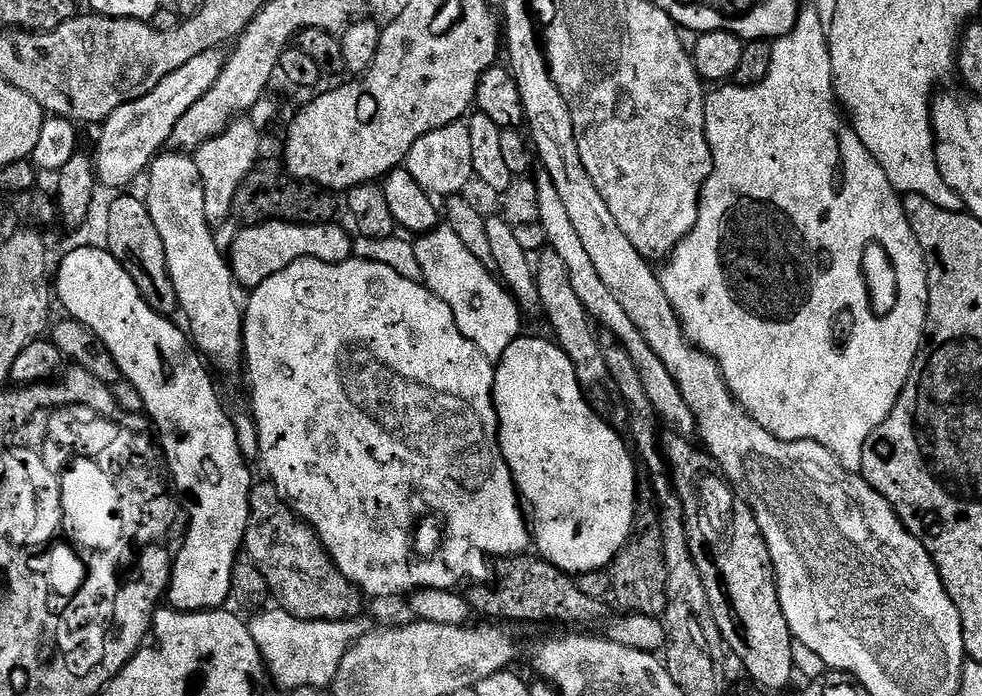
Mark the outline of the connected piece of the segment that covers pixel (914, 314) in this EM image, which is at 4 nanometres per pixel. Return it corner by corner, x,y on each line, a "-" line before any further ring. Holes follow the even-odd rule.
808,2
801,7
796,13
796,21
792,27
792,31
780,37
779,40
772,44
772,61
770,62
770,74
766,74
766,78
762,78
762,82
752,85
751,88
741,88
739,86
720,86
717,92
709,91
704,102
704,125
706,126
706,138
708,145
712,151
712,172
708,176
708,181
704,183
704,189
700,192
700,209
698,210
698,220
694,222
694,226
688,232
687,236
672,249
667,257
664,272
659,273
660,284
666,290
666,298
670,298
670,302
674,306
676,315
680,317
680,324
684,328
684,335
687,336
691,344
701,348
710,358
716,360
716,365
722,370
724,380
728,383
728,388
733,396
736,397
736,403
744,407
745,412
754,418
754,422
758,422
758,426
762,426
762,430
766,430
770,434
774,434
780,440
813,440
822,446
826,446
840,460
840,465
844,467
849,474
859,473
862,466
862,446
866,442
866,438
870,438
870,434
878,425
882,423
890,414
890,410
896,404
896,399
900,397
910,370
914,366
914,358
918,354
921,344
924,342
924,333
928,322
928,275
926,274
926,262
922,254
922,246
918,246
918,238
914,238
914,230
910,226
910,222
904,213
904,205
901,197
896,196
896,192
892,189
894,184
893,177
888,176
882,170
879,162
872,157
870,150
866,150
866,146
862,146
862,142
858,138
858,134
854,134
852,125
842,115
841,109
838,107
836,91
832,85
831,76
831,54
828,49
828,34
826,25
822,22
822,18
818,18
818,10
815,3
-
872,243
881,244
884,252
888,255
888,260
892,263
892,276
896,279
896,301
892,304
892,309
885,316
879,316
872,309
872,304
868,301
868,284
864,281
864,251
871,246

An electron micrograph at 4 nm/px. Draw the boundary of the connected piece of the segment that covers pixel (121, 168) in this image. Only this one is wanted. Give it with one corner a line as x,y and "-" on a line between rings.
219,47
210,48
198,54
196,58
190,58
190,62
186,62
178,70
174,70
158,87
150,90
150,94
129,104
118,106
118,110
110,113
99,129
100,141
97,142
96,154
94,153
97,181
103,187
105,184
108,188
120,188
116,190
127,189
124,187
139,172
141,175
147,169
165,147
163,144
171,139
178,118
182,118
182,114
186,114
186,110
194,102
198,102
202,94
210,91
214,82
218,82
224,69
225,59
225,53

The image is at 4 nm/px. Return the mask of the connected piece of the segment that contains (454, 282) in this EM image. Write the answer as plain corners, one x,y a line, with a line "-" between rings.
437,226
431,232
417,235
414,240
418,254
418,266
422,266
423,283
446,306
450,306
450,314
454,314
454,322
458,322
458,330
486,358
498,362
502,354
521,335
521,305
512,297
511,291
494,275
493,269
485,261
474,258
462,238
458,238
455,228

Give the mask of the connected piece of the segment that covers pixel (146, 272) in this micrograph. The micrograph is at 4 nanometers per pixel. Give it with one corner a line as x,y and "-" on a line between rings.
120,194
108,208
108,241
106,247
114,259
120,263
134,278
134,286
138,286
138,294
160,316
175,317
178,312
174,282
170,278
170,270
166,266
166,246
162,246
162,234
158,234
158,226
154,226
154,218
150,218
150,210
143,199
136,196

